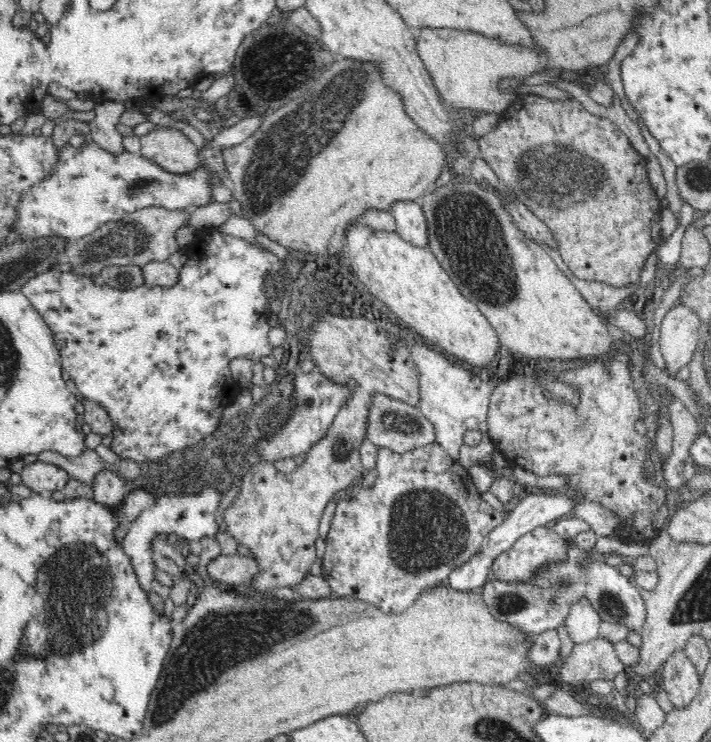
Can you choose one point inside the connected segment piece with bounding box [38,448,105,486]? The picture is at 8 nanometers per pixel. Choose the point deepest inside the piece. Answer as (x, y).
(84, 468)

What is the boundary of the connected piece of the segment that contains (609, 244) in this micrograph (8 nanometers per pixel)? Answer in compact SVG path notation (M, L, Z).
M533 94L520 95L510 104L510 106L499 114L497 125L479 138L477 142L482 158L496 173L501 184L508 190L520 196L520 202L528 207L530 211L536 214L552 233L554 241L558 243L558 252L570 272L582 280L595 280L603 282L614 287L623 287L627 284L639 284L643 266L650 255L657 250L663 235L659 232L661 220L661 206L656 192L649 185L649 174L646 170L645 158L629 142L628 136L624 134L610 119L594 115L586 110L580 102L576 100L550 100L546 97L540 97Z

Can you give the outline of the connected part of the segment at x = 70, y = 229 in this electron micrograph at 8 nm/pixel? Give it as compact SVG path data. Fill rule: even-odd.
M258 117L242 118L237 124L220 129L218 134L213 136L212 140L200 150L200 168L190 174L167 172L154 161L129 151L112 155L94 141L83 143L79 150L67 144L63 149L57 150L58 160L54 163L52 174L48 175L46 180L42 180L40 184L34 184L22 196L20 206L18 206L18 216L16 216L16 222L11 224L11 230L16 232L20 241L32 241L42 237L42 239L48 240L66 239L70 243L84 236L92 235L101 224L116 222L123 219L124 216L144 208L162 207L170 211L188 209L190 212L194 208L211 204L214 202L213 190L209 184L211 173L216 175L217 179L223 179L225 183L229 183L229 173L224 164L224 157L222 157L222 148L232 148L232 146L244 142L248 136L252 136L260 128L260 124Z

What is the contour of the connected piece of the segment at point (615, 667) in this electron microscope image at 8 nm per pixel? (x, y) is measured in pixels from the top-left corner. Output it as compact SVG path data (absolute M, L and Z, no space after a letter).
M602 637L575 645L559 667L562 684L567 683L573 689L587 687L595 680L614 681L625 668L617 656L614 643Z

